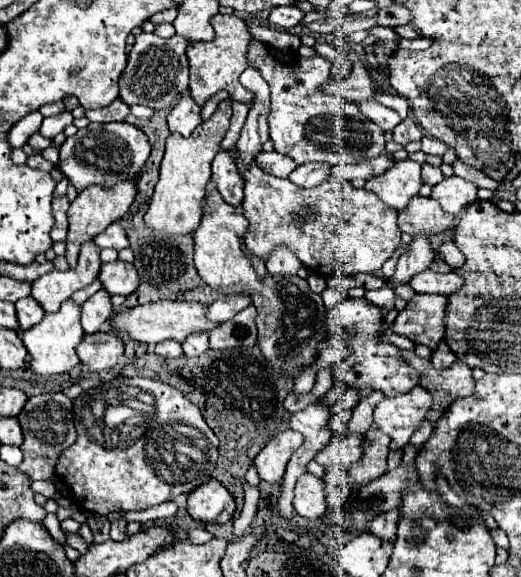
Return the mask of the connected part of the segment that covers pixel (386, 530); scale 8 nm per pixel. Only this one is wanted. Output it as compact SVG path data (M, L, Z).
M390 510L388 514L380 514L372 524L370 532L376 538L382 538L382 542L392 542L396 536L396 522L398 522L398 510Z

